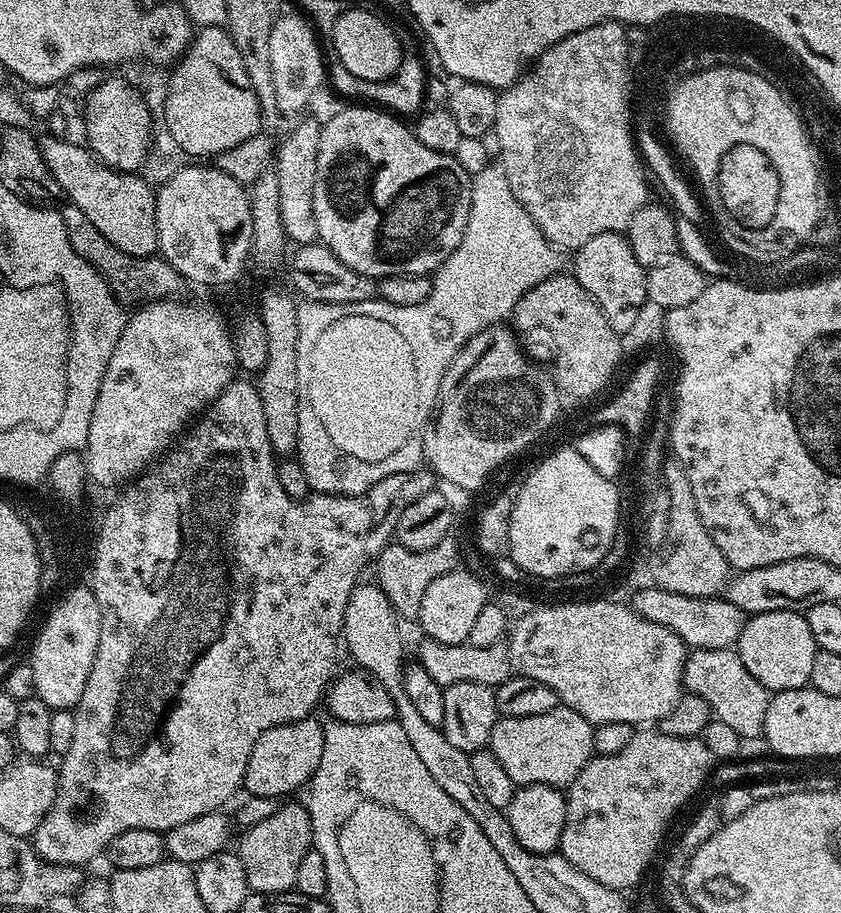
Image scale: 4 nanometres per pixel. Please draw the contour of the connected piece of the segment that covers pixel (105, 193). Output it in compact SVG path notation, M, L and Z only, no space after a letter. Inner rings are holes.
M49 134L44 138L39 141L40 153L67 203L78 206L78 210L82 210L82 214L86 214L86 218L90 218L94 227L104 237L110 238L118 250L131 256L157 255L160 243L156 225L156 192L143 175L108 168L87 147L70 145Z

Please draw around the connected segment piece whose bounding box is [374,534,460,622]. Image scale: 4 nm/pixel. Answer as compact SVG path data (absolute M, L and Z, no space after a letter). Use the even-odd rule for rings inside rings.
M452 534L442 538L438 546L421 552L390 542L374 561L374 569L376 568L374 580L390 600L390 606L396 611L397 617L404 622L415 621L422 610L422 597L426 595L430 582L434 582L434 578L442 578L442 574L453 571L459 565L456 564L459 560L460 548L456 545L455 535Z

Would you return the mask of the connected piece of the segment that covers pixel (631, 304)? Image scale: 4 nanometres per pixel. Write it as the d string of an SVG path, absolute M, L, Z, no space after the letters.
M607 232L590 238L581 248L575 249L576 261L570 268L571 275L598 302L602 314L606 314L606 322L612 329L621 334L630 330L637 321L639 312L649 303L648 277L645 265L634 258L634 250L630 250L627 235L618 232Z

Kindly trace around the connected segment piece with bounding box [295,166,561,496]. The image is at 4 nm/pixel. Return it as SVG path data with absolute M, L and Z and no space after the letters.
M489 166L481 170L480 173L472 176L472 205L470 206L470 218L466 222L466 230L462 234L462 242L458 242L458 246L454 250L454 254L450 254L450 258L446 258L446 262L442 262L442 266L437 268L431 277L432 292L418 306L394 306L390 302L382 299L375 299L366 302L354 302L353 304L324 304L321 301L307 301L301 303L297 307L296 314L298 316L298 386L300 387L300 397L298 398L298 442L296 443L295 455L300 461L302 470L306 472L306 482L309 489L313 493L325 492L327 496L360 496L363 492L368 492L378 482L382 482L382 478L390 478L390 474L398 474L399 472L413 472L416 468L421 467L424 458L424 430L428 427L436 406L436 399L440 393L442 386L442 378L446 374L446 370L450 366L450 362L454 362L454 358L458 354L458 350L462 350L462 346L470 338L474 338L474 334L478 334L484 328L488 328L491 324L497 324L505 318L511 317L516 310L516 304L529 292L534 286L538 286L538 282L542 282L546 278L557 275L561 271L560 268L561 253L552 243L542 234L540 227L534 222L534 218L530 218L530 214L526 214L526 210L518 202L518 198L514 198L514 190L510 190L510 182L506 182L506 174L503 167Z

